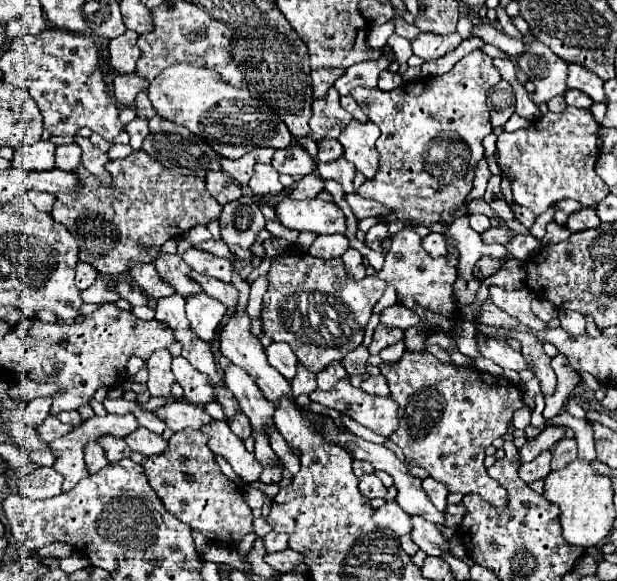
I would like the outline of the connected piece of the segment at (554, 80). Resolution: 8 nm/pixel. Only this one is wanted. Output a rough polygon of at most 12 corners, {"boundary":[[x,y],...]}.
{"boundary":[[539,41],[519,57],[535,83],[529,97],[549,103],[567,89],[567,63]]}

